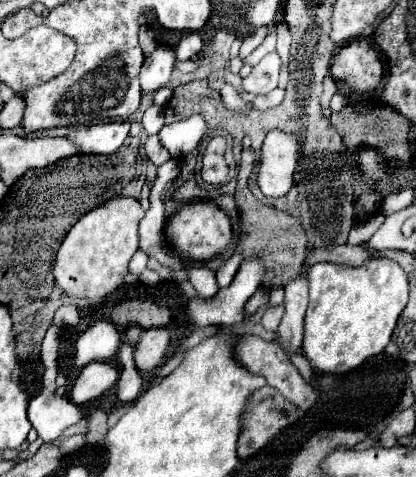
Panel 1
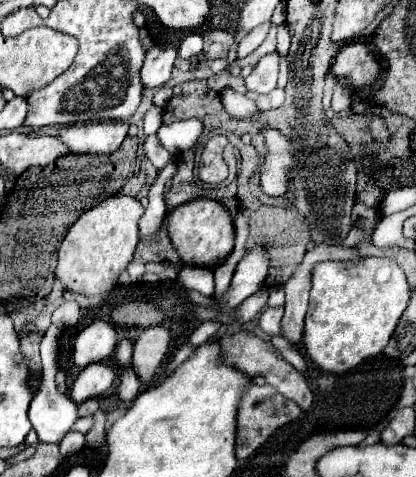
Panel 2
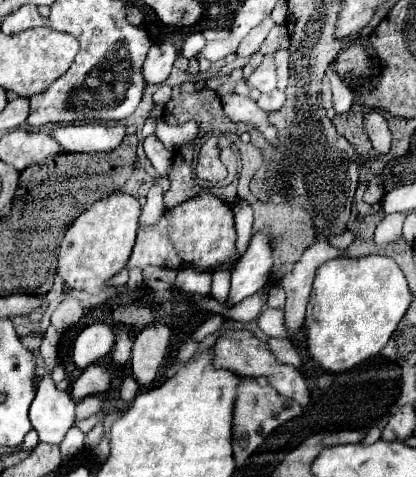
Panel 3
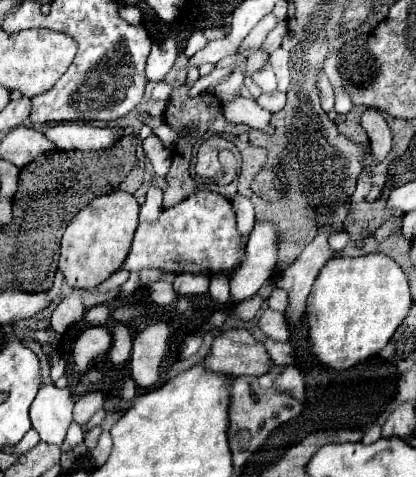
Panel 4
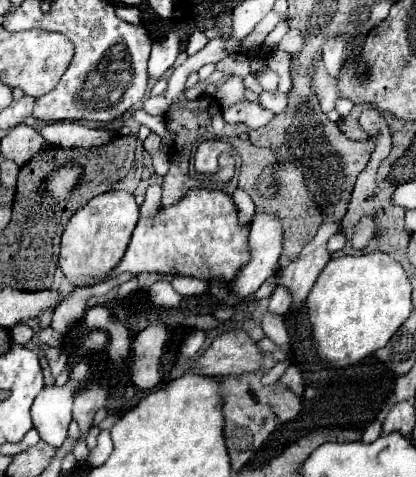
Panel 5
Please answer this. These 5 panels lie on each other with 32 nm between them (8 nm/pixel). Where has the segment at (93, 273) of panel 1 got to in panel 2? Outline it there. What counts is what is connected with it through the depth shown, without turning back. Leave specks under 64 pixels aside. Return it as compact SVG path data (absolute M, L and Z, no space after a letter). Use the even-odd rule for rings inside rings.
M122 194L106 198L98 206L86 210L68 230L58 248L58 264L54 274L62 282L64 290L86 296L100 296L104 292L110 292L118 284L120 274L126 270L128 262L134 256L140 240L138 220L142 218L142 214L142 204L136 198Z

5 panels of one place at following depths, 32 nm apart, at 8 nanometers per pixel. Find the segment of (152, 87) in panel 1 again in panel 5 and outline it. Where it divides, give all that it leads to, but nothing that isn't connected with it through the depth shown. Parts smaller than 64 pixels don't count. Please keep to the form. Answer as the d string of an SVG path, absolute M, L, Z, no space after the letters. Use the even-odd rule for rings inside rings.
M170 32L162 42L152 46L148 60L148 76L154 80L162 78L164 72L172 68L178 52L180 52L180 36L176 32Z

